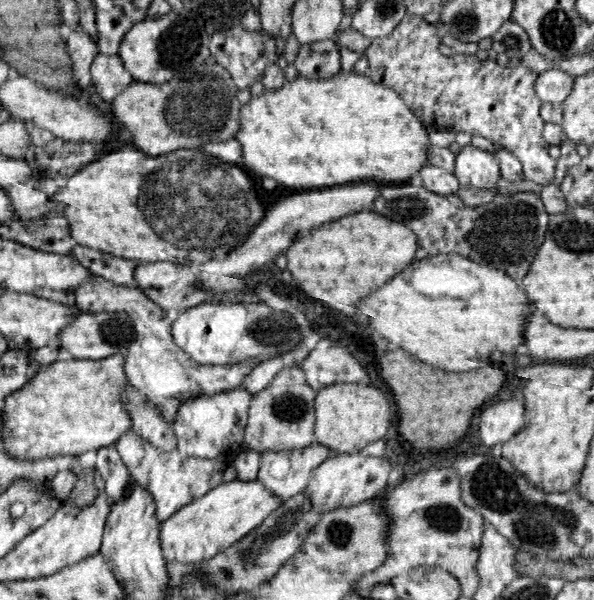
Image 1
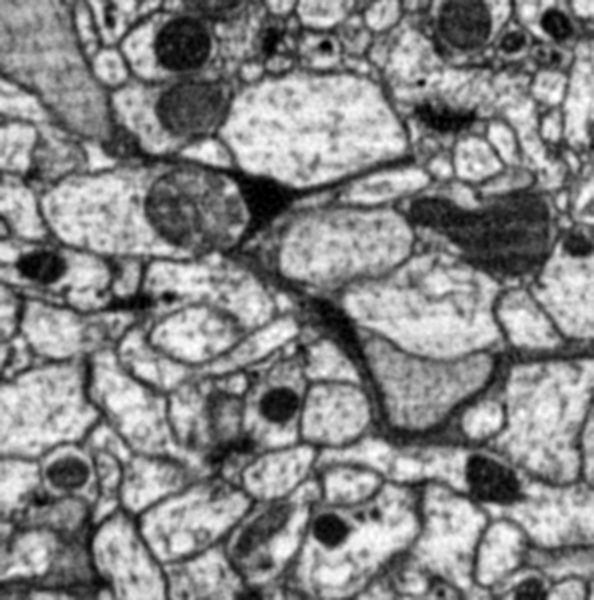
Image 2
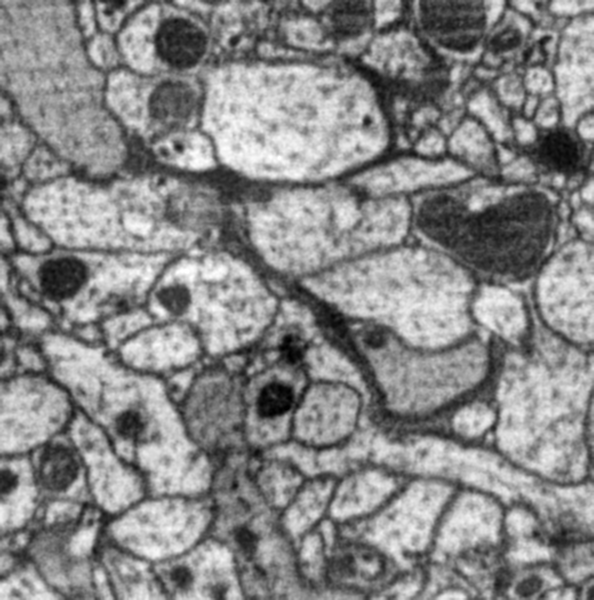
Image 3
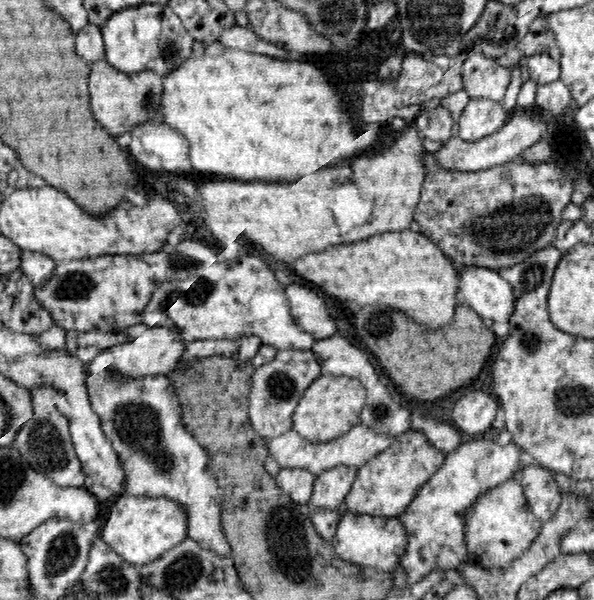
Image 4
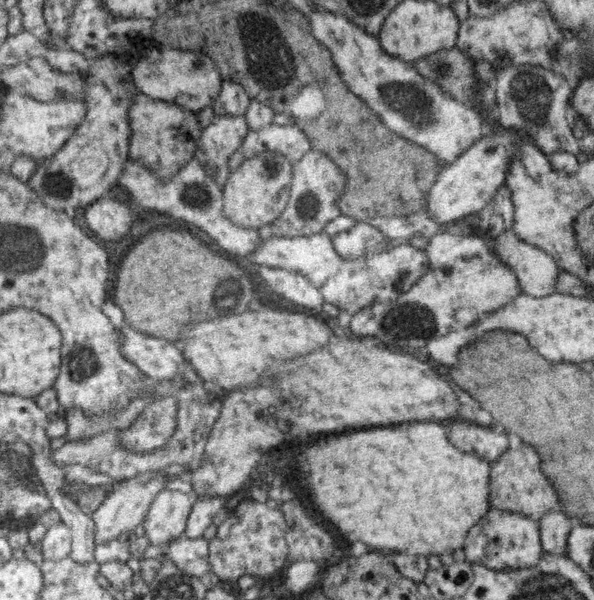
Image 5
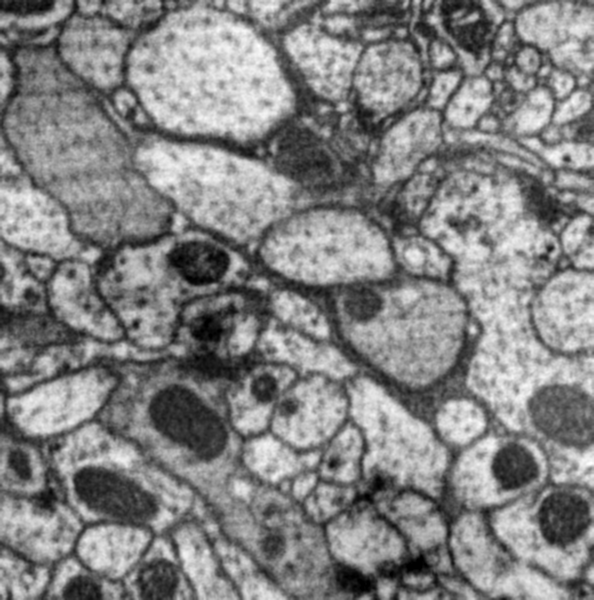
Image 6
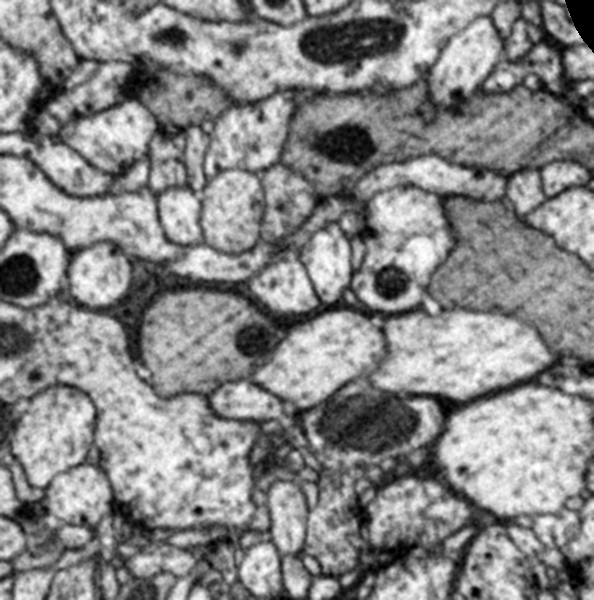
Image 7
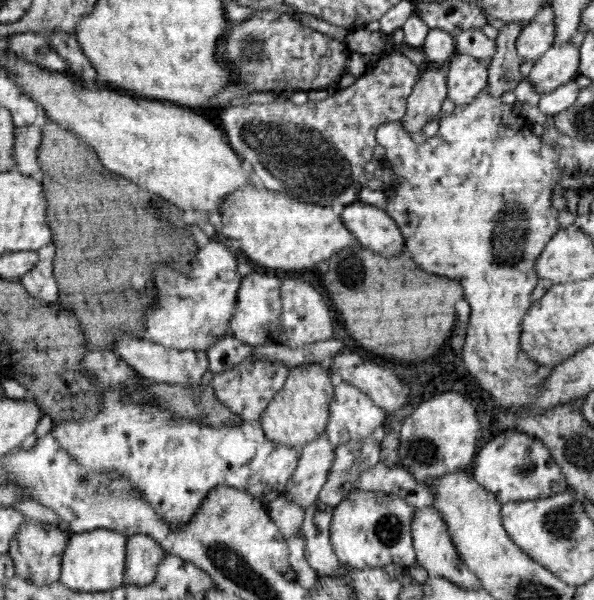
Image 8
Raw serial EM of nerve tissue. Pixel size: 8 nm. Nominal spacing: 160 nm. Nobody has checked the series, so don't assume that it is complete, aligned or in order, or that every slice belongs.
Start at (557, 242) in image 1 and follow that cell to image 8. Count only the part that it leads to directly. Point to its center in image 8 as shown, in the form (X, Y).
(572, 315)

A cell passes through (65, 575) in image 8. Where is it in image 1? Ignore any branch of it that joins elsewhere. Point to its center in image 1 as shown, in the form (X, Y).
(206, 527)

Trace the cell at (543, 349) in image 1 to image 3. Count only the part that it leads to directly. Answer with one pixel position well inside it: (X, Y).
(495, 307)

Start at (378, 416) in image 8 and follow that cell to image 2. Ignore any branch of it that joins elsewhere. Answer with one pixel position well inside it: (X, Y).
(266, 543)

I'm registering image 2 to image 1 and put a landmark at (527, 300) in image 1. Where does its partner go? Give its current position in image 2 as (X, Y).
(534, 303)

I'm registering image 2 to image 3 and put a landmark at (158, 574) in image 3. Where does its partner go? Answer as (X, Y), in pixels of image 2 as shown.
(158, 574)

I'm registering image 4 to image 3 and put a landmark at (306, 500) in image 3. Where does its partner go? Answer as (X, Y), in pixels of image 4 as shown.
(316, 493)

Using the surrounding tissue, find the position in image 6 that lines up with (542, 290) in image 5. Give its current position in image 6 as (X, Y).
(55, 258)

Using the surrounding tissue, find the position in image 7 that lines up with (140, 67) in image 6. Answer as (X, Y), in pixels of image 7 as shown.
(553, 416)

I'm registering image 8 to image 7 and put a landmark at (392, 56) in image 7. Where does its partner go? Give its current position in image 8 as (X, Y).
(88, 458)

